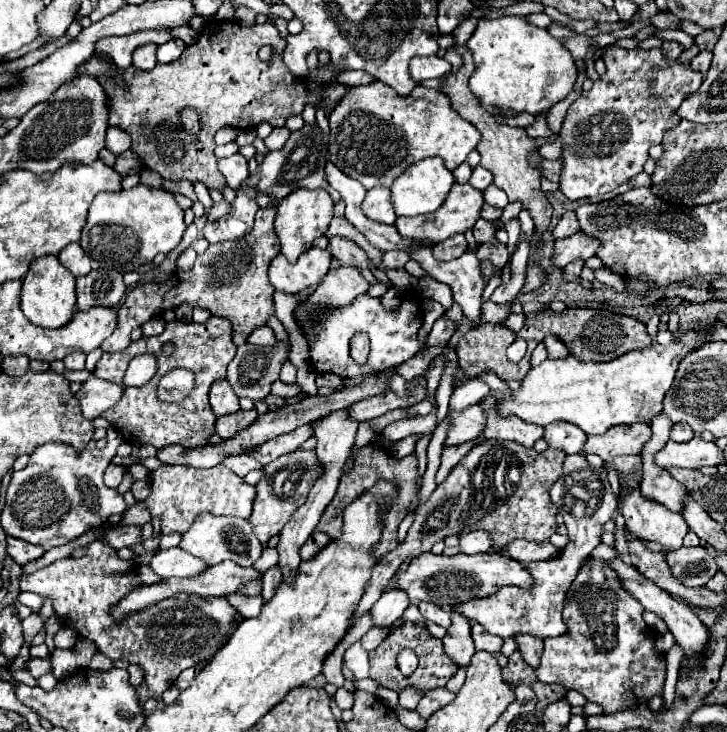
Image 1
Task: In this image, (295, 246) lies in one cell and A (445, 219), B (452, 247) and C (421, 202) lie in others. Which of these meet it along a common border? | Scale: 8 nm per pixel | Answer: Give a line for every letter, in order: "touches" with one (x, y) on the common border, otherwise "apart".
A: apart
B: apart
C: apart

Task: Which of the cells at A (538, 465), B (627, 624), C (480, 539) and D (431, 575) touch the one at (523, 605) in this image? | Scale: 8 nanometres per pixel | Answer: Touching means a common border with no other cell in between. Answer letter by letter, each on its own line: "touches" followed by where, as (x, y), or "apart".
A: touches (554, 483)
B: touches (564, 601)
C: apart
D: touches (500, 587)

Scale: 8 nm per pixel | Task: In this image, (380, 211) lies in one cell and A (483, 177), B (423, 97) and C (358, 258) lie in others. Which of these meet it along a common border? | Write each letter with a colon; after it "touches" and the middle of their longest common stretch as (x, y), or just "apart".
A: apart
B: touches (378, 186)
C: apart

